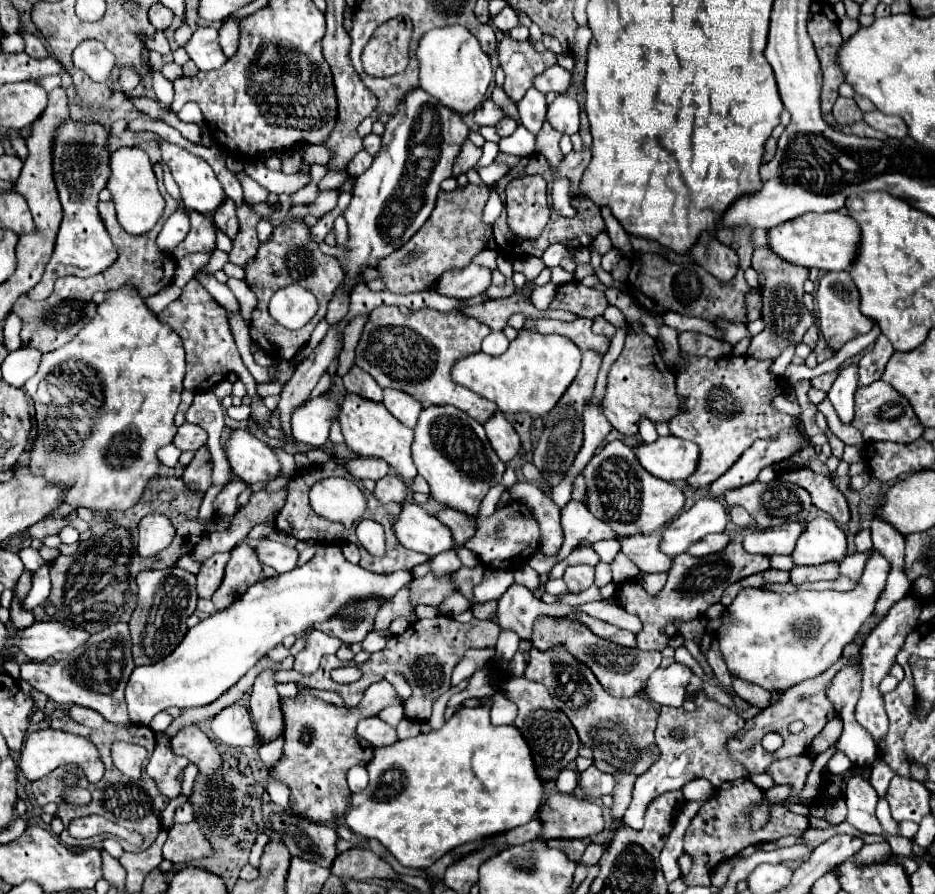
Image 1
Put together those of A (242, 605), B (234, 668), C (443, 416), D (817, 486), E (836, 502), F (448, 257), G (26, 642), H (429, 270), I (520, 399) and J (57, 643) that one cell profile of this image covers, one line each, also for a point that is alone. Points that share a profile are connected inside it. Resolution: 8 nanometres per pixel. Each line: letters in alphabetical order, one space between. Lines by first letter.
A B
C
D E
F H
G J
I

